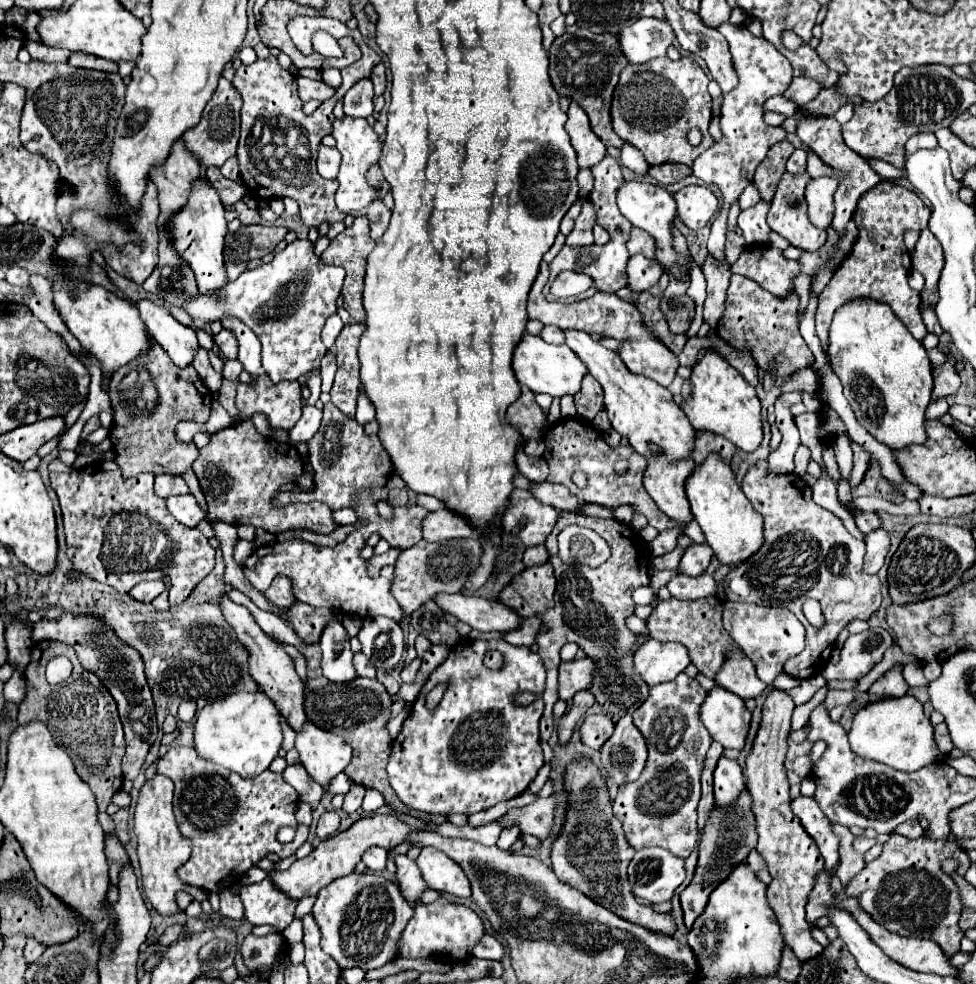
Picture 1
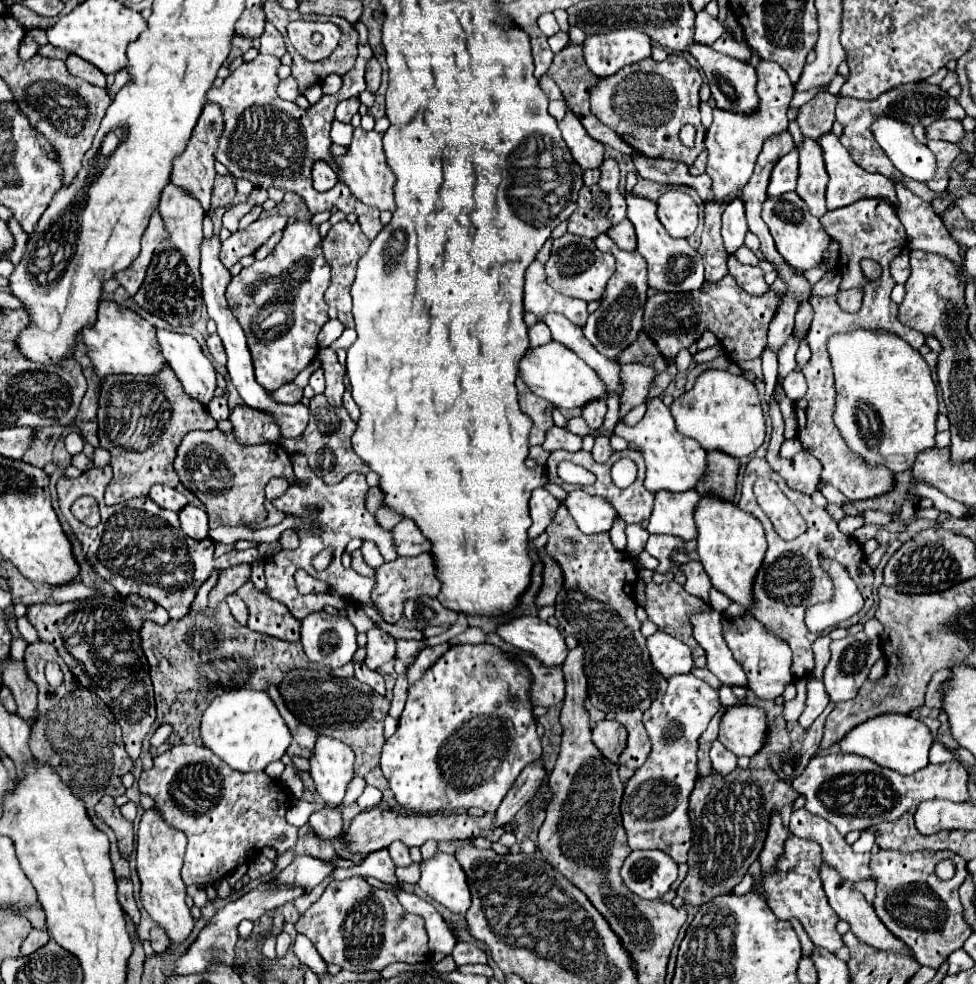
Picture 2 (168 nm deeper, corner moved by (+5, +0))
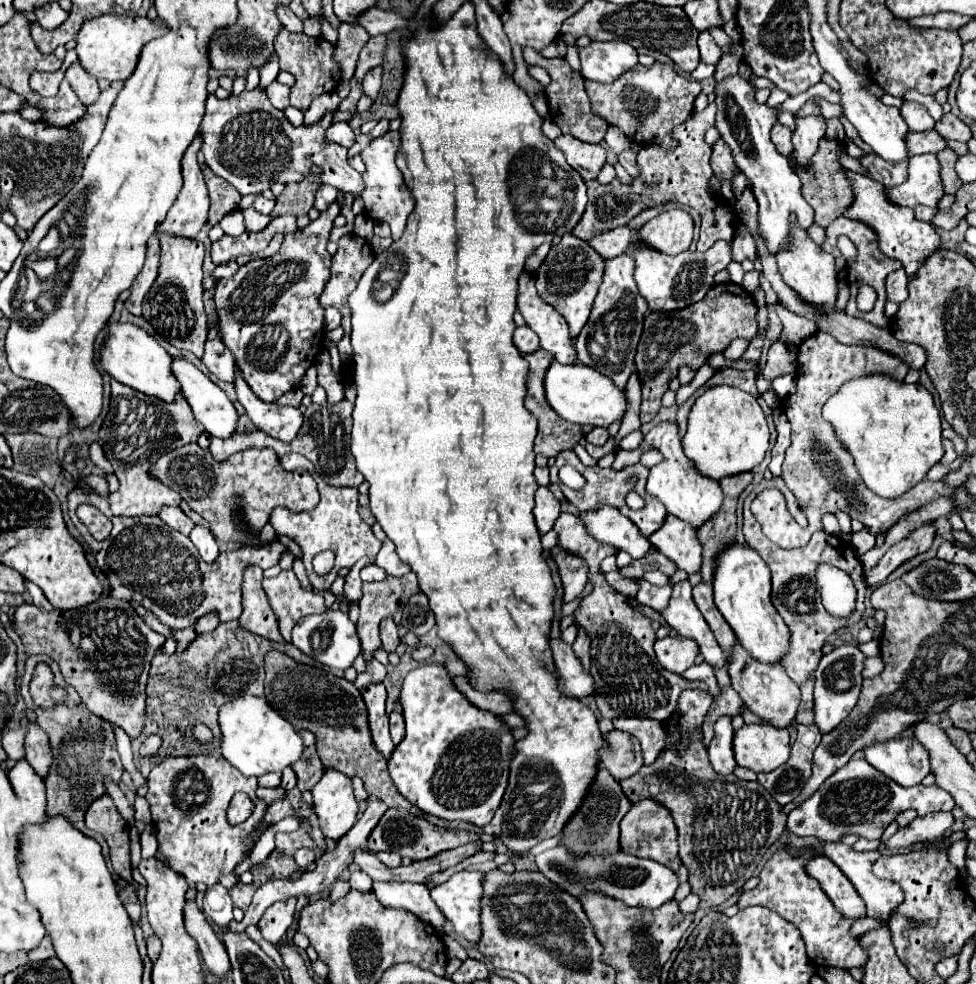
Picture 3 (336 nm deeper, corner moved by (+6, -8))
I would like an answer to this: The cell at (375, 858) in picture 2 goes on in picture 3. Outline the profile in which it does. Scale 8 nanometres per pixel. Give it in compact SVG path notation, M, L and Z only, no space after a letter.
M373 882L373 892L377 900L391 908L407 908L423 922L431 924L439 932L445 932L445 914L433 904L429 888L413 882Z

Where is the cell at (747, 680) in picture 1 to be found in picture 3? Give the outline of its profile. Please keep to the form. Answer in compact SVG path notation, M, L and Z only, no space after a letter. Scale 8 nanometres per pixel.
M687 580L673 586L673 596L669 600L669 606L659 614L667 620L667 624L673 630L677 630L681 636L693 638L699 644L707 664L711 664L713 668L725 666L725 652L719 648L703 614L697 610L695 600L691 596L691 586Z

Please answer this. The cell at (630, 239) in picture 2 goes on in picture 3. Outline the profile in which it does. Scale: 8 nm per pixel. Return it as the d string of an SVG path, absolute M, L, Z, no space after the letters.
M621 226L617 230L609 230L593 236L593 240L589 240L589 246L605 260L609 260L625 254L629 248L629 242L631 242L631 230L627 226Z

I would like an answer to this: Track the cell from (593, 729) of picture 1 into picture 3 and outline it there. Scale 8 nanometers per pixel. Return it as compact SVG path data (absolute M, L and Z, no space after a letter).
M613 730L605 734L605 740L609 748L601 752L601 764L615 780L623 780L639 772L639 768L643 766L643 756L637 738L629 736L627 732Z

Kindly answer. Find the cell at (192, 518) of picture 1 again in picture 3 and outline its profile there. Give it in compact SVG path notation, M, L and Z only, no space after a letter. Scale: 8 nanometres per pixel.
M195 526L189 538L191 538L191 542L195 544L195 548L199 550L199 554L201 554L201 558L203 558L205 562L211 564L211 562L217 560L217 556L219 556L219 546L217 546L217 540L213 538L213 534L211 534L209 528L205 528L205 526Z

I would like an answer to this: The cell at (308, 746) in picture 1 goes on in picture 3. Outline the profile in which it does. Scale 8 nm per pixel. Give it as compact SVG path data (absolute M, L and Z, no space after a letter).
M327 770L311 790L315 798L315 814L325 838L339 840L357 822L357 800L353 796L351 778L337 770Z

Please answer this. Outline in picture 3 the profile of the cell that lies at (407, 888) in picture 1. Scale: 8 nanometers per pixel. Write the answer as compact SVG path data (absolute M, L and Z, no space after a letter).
M377 852L375 856L389 868L397 868L401 864L401 856L397 852Z

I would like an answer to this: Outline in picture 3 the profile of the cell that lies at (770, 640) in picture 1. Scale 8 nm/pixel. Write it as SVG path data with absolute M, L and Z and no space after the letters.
M737 642L733 648L733 660L729 664L729 676L731 676L731 686L741 696L745 708L749 708L755 716L759 716L763 724L775 728L789 728L793 724L801 702L801 694L799 694L799 686L785 674L785 668L781 664L775 666L759 664Z

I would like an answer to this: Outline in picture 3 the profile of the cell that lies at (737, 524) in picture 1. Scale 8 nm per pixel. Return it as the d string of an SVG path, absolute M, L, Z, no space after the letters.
M733 544L717 556L713 578L715 604L745 650L763 664L777 664L789 650L789 628L771 602L771 574L761 556L749 546Z

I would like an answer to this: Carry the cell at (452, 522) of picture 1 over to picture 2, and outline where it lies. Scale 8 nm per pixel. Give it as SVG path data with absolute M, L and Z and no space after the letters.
M402 520L394 526L394 544L398 548L400 556L418 556L422 552L430 550L430 540L418 532L418 526L414 520Z

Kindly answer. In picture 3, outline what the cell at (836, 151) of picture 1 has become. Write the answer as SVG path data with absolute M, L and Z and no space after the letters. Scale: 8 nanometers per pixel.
M847 172L847 176L851 180L855 200L845 210L845 216L853 218L853 220L859 220L859 222L867 224L869 228L873 228L873 232L877 232L877 242L879 242L881 252L885 252L885 256L889 256L889 258L901 260L901 264L907 272L907 278L913 280L913 276L917 276L917 270L921 268L921 264L925 264L925 260L933 252L943 248L943 242L941 242L937 230L931 224L917 220L913 216L911 208L899 208L899 206L891 204L887 200L883 184L877 184L875 180L869 180L867 176L861 176L861 174L855 174L855 172Z

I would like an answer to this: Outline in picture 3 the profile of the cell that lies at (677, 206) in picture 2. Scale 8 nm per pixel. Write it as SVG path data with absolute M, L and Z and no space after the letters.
M669 210L637 230L637 240L649 244L649 248L657 248L665 254L681 254L689 250L693 238L693 220L683 210Z

